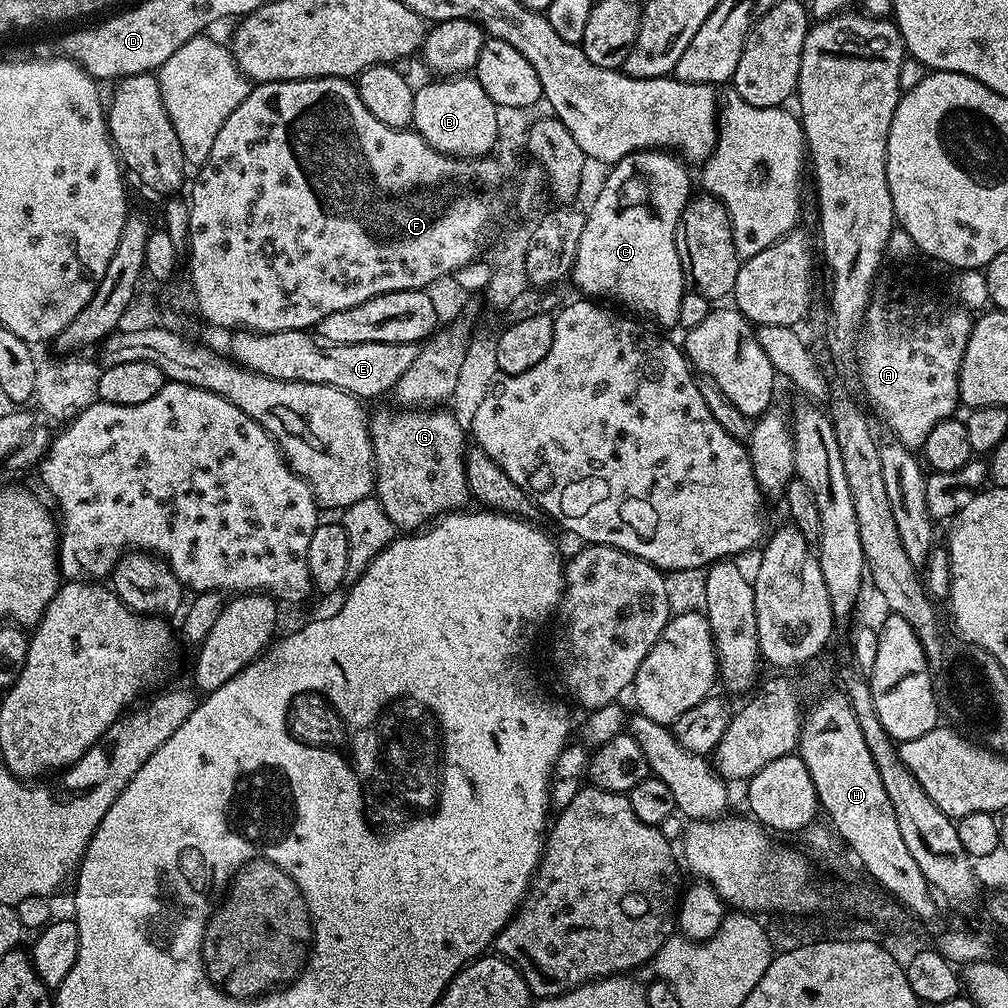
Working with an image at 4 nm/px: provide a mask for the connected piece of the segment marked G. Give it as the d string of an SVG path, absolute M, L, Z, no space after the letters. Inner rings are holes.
M395 410L380 412L370 420L372 449L376 459L376 487L374 495L390 522L400 530L420 530L449 512L458 512L469 503L470 493L464 453L466 430L448 410Z

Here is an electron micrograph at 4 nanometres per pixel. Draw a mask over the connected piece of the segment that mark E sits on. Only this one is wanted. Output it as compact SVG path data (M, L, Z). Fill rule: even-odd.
M236 330L231 333L231 359L249 372L257 372L275 380L289 380L290 382L310 382L311 384L325 384L341 388L351 396L380 396L383 392L391 393L396 387L398 378L410 370L410 362L414 362L418 348L414 344L387 344L386 342L362 342L354 346L338 346L326 344L308 330L282 330L281 332L249 332Z

